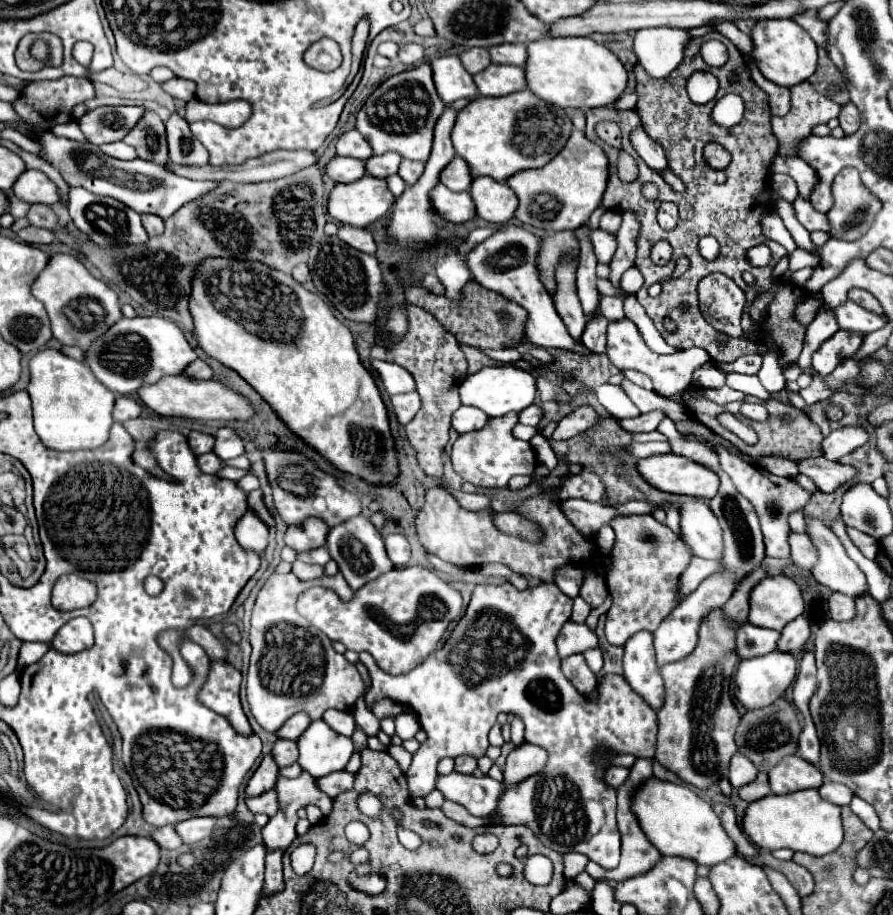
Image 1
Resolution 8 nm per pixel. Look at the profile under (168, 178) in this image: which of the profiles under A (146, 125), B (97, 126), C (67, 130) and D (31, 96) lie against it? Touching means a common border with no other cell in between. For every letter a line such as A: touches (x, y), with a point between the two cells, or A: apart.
A: touches (150, 161)
B: touches (92, 142)
C: touches (67, 137)
D: touches (39, 129)

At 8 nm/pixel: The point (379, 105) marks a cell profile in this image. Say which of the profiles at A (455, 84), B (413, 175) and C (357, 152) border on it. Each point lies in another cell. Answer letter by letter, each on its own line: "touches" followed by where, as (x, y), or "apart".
A: touches (434, 84)
B: touches (414, 160)
C: touches (365, 139)

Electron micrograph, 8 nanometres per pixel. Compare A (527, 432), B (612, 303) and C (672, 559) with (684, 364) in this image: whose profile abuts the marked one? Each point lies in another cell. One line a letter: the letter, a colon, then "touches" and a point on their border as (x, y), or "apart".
A: apart
B: touches (616, 320)
C: apart

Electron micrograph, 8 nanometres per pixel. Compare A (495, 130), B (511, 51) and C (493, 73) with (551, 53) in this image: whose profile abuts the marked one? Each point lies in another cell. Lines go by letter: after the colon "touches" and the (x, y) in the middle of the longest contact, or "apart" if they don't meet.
A: touches (546, 100)
B: touches (526, 55)
C: touches (524, 77)

